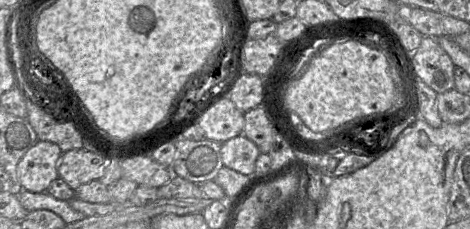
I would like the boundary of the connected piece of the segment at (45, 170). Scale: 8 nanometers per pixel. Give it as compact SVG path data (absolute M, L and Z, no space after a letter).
M38 140L17 164L22 189L34 193L47 192L50 184L59 177L61 157L62 151L57 144Z

